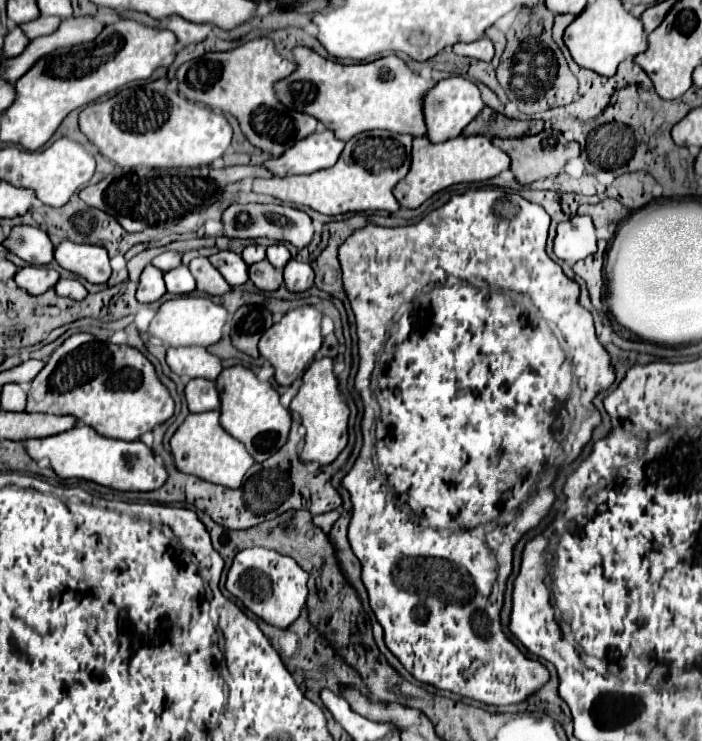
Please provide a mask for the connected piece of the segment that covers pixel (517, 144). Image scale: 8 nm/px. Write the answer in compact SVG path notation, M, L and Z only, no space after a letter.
M542 130L536 136L522 136L522 138L494 138L492 140L498 148L502 148L510 158L512 166L510 170L516 174L516 180L520 184L532 184L536 180L554 178L562 172L568 160L580 156L580 144L578 142L566 142L566 138L556 130Z

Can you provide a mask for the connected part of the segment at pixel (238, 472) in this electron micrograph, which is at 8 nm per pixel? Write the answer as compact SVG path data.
M218 410L202 412L202 414L188 414L184 424L172 436L170 450L172 450L178 470L186 474L194 474L206 482L214 482L226 488L240 488L244 474L256 462L254 456L246 450L246 446L222 428Z

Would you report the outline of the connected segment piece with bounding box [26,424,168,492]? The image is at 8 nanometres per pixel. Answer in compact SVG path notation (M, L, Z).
M80 424L72 430L66 430L56 436L28 440L26 442L28 454L38 462L42 458L50 460L50 466L60 478L82 478L92 480L96 484L114 488L114 490L140 490L150 492L158 490L168 480L168 470L164 464L158 464L154 452L140 440L126 442L114 440L108 436L98 434L86 424Z

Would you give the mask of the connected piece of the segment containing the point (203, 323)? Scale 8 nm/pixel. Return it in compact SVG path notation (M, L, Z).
M180 296L168 300L160 306L158 314L150 324L150 334L164 340L168 346L212 346L222 338L222 328L226 324L228 310L222 304L212 302L210 298L200 296Z

